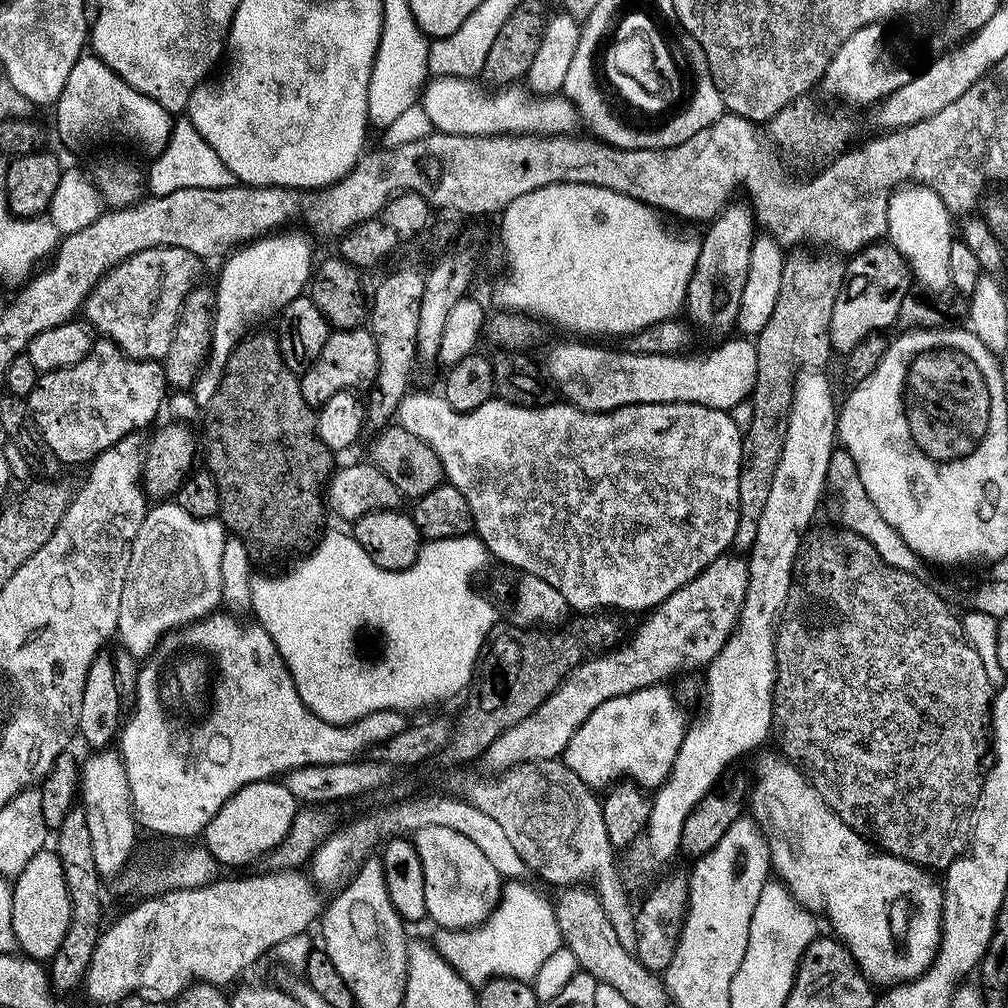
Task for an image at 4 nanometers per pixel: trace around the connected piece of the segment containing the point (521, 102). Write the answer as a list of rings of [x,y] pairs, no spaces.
[[[436,76],[424,84],[422,107],[435,131],[459,136],[567,136],[577,131],[577,108],[563,94],[533,94],[524,86],[493,90],[476,82],[472,78]]]

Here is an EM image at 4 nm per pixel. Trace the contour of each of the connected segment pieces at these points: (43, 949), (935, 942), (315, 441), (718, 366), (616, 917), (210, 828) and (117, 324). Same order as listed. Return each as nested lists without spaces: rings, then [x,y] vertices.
[[[55,851],[34,854],[26,870],[12,884],[12,921],[19,951],[30,960],[51,961],[62,944],[71,922],[71,898],[66,886],[63,864]]]
[[[783,755],[764,756],[756,764],[756,782],[754,778],[754,787],[750,792],[750,812],[751,819],[755,820],[760,831],[768,840],[768,855],[770,857],[770,868],[773,873],[776,872],[782,881],[788,893],[793,896],[804,908],[813,914],[821,914],[824,912],[826,919],[832,923],[835,935],[841,944],[847,948],[852,957],[856,959],[856,965],[864,971],[864,975],[868,977],[873,985],[879,986],[895,986],[897,984],[906,984],[918,979],[924,975],[924,971],[928,969],[933,960],[936,959],[936,952],[940,949],[940,937],[942,935],[942,921],[944,918],[944,890],[939,879],[936,880],[929,869],[915,864],[910,860],[903,860],[897,856],[891,856],[889,852],[881,850],[877,845],[869,842],[865,837],[858,835],[850,826],[846,826],[846,822],[842,822],[842,818],[838,814],[834,814],[834,810],[830,810],[830,806],[826,806],[826,802],[818,794],[816,785],[811,783],[807,776],[792,763],[791,760]]]
[[[257,331],[255,334],[245,336],[229,356],[229,360],[225,364],[225,370],[222,374],[221,384],[217,388],[214,398],[210,399],[206,407],[208,413],[208,421],[204,424],[204,436],[202,432],[202,440],[208,445],[203,445],[202,456],[208,459],[206,464],[207,471],[216,477],[218,482],[218,494],[220,495],[220,511],[218,518],[224,523],[225,529],[231,535],[244,541],[249,557],[260,560],[276,560],[279,556],[284,556],[287,552],[292,552],[295,548],[304,548],[308,550],[313,547],[314,541],[321,535],[324,524],[324,512],[326,516],[326,485],[332,478],[334,471],[334,453],[322,442],[322,438],[318,438],[316,433],[316,412],[313,405],[306,402],[306,398],[302,398],[302,386],[300,385],[300,376],[295,372],[291,372],[286,366],[286,362],[280,353],[280,342],[275,335],[272,336],[268,332]]]
[[[742,336],[714,349],[708,356],[684,358],[685,355],[636,354],[627,350],[612,350],[592,346],[590,342],[562,342],[546,354],[544,366],[561,399],[587,412],[612,412],[626,405],[638,404],[696,404],[710,409],[730,412],[732,408],[751,397],[757,381],[757,350],[755,343]]]
[[[563,759],[539,760],[538,762],[526,762],[505,772],[496,775],[485,775],[485,780],[472,780],[465,786],[463,795],[468,803],[482,810],[482,814],[490,814],[498,826],[502,826],[506,838],[518,850],[522,862],[533,873],[537,872],[548,884],[560,884],[559,886],[590,886],[600,899],[602,909],[606,912],[606,918],[614,931],[618,934],[624,950],[635,953],[638,946],[636,937],[636,914],[634,904],[628,901],[628,892],[620,881],[620,872],[616,869],[617,849],[613,848],[606,834],[606,822],[604,810],[597,793],[570,770],[570,766],[564,764]]]
[[[275,779],[255,780],[234,793],[221,806],[218,814],[214,814],[202,833],[203,843],[220,866],[259,861],[286,838],[297,809],[298,801],[284,783]]]
[[[151,248],[126,258],[84,299],[82,316],[133,360],[159,360],[170,350],[184,299],[201,278],[201,257],[181,248]]]

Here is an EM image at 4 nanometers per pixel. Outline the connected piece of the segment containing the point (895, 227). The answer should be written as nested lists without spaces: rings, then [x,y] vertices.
[[[915,182],[897,187],[887,206],[887,239],[911,266],[915,281],[932,294],[942,294],[951,287],[950,246],[952,232],[952,214],[944,200],[933,188]]]

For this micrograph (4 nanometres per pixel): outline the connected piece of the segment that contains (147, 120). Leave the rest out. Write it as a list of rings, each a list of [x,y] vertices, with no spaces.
[[[85,54],[74,62],[66,86],[57,98],[56,132],[68,148],[96,144],[107,136],[120,136],[124,144],[133,144],[148,158],[156,158],[168,144],[174,127],[173,113],[167,112],[154,98],[130,86],[117,72],[95,54]]]

